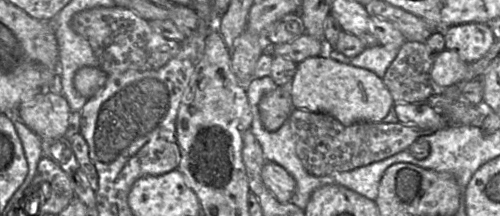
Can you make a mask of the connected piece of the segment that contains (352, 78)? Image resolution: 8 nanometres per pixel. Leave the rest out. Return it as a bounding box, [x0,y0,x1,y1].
[291,55,395,126]

